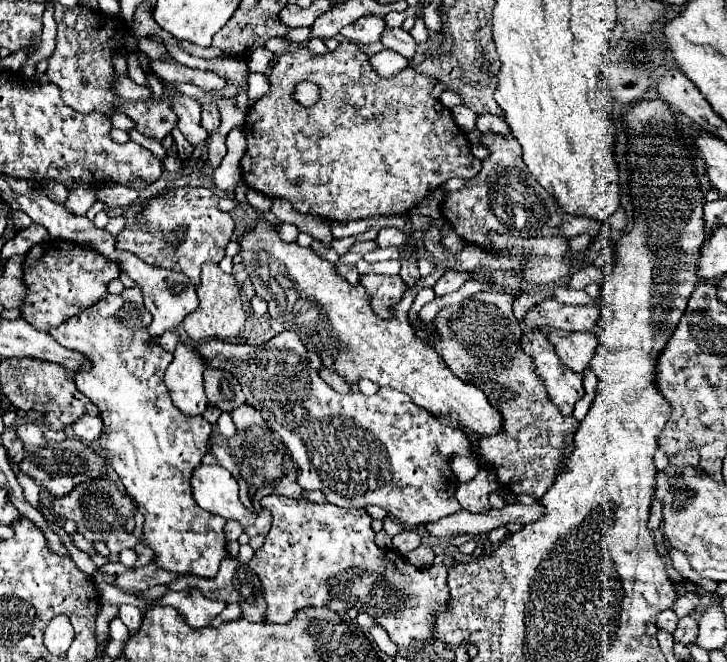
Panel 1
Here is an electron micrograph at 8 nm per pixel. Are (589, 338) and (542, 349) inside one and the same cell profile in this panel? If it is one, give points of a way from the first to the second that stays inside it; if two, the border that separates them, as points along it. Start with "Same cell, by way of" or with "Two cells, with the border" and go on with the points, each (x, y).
Two cells, with the border (536, 328), (545, 334), (549, 343), (554, 345), (558, 358), (561, 358), (561, 361), (570, 370), (576, 371), (576, 374), (583, 374)

